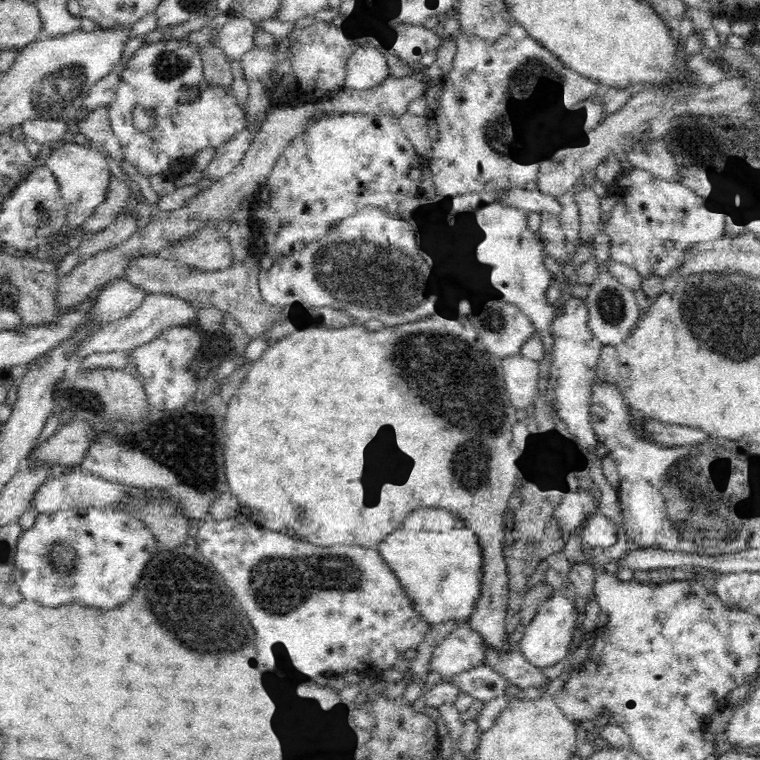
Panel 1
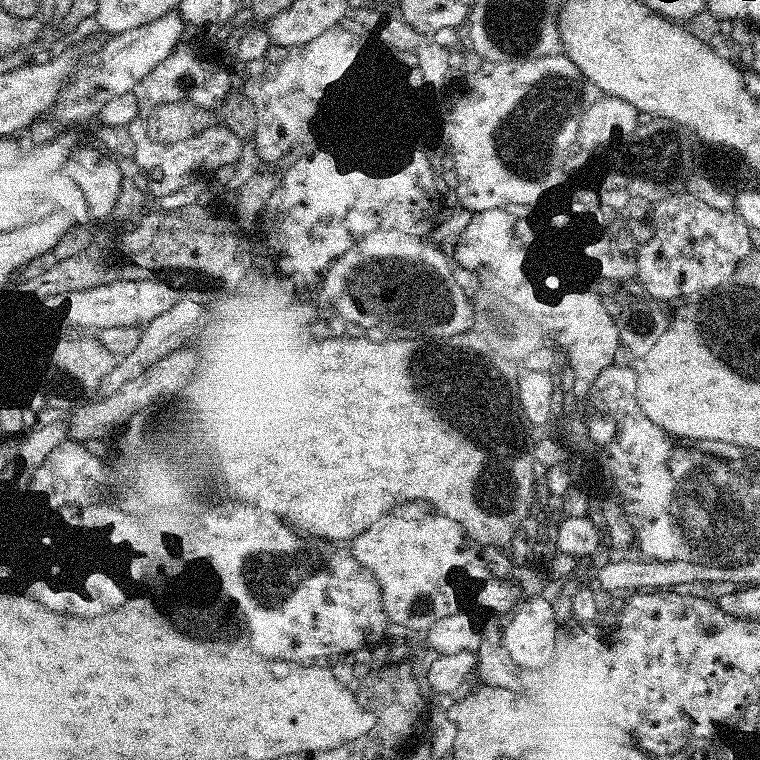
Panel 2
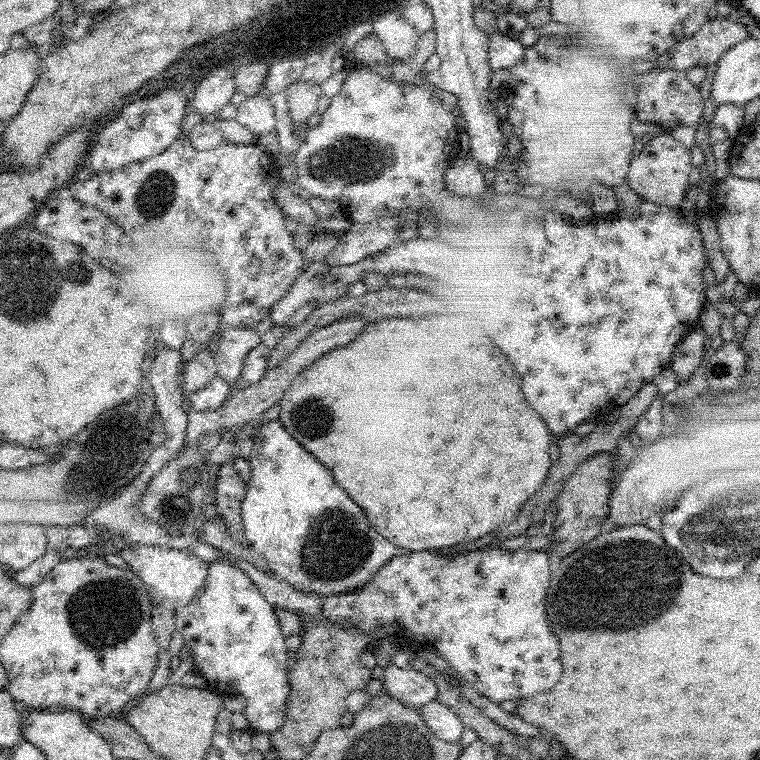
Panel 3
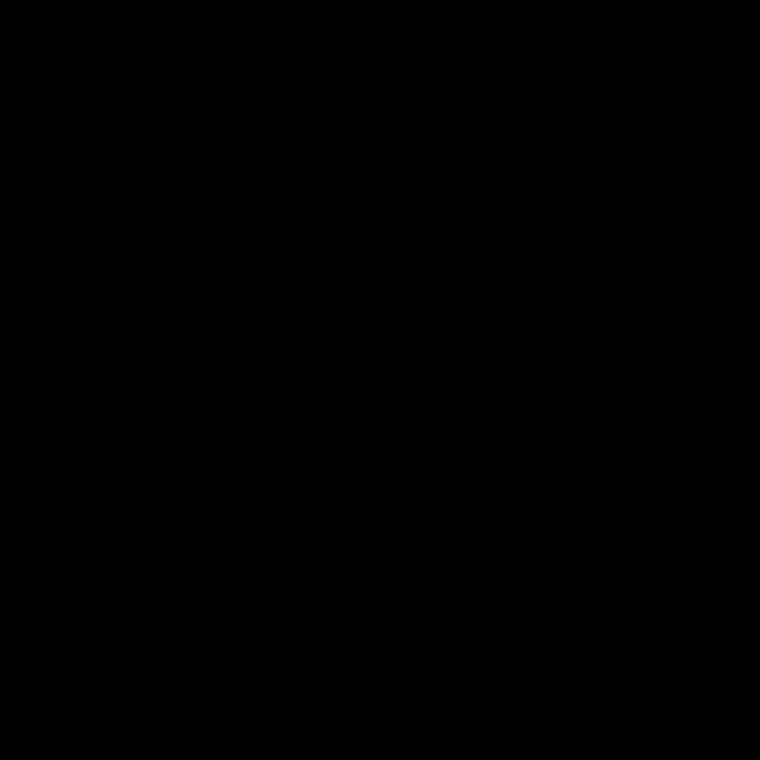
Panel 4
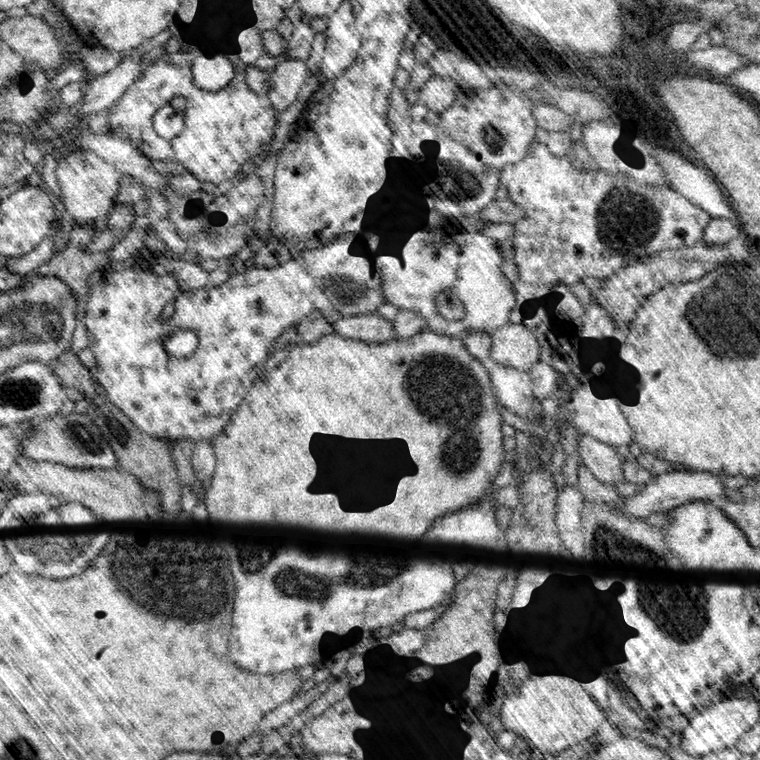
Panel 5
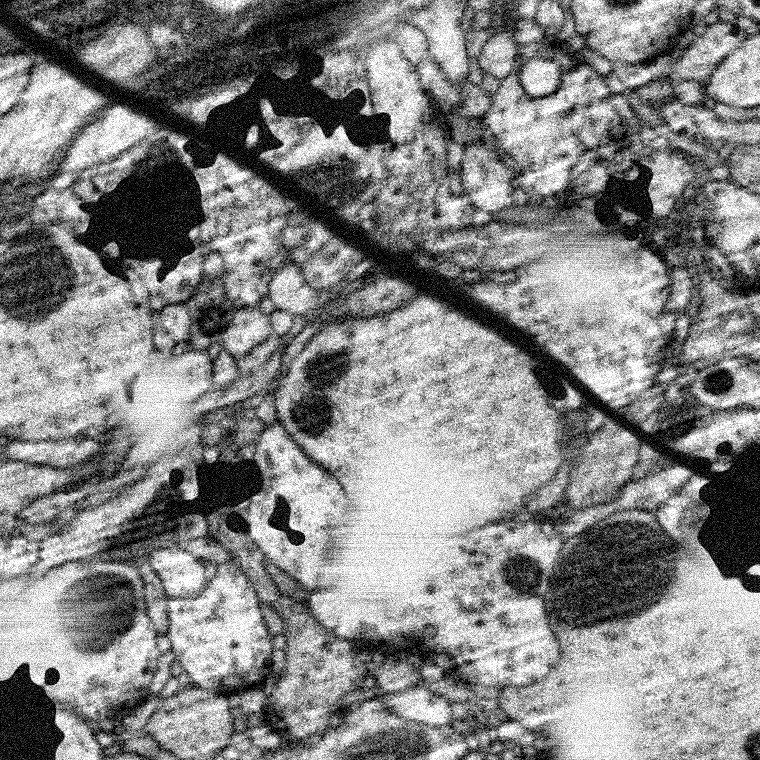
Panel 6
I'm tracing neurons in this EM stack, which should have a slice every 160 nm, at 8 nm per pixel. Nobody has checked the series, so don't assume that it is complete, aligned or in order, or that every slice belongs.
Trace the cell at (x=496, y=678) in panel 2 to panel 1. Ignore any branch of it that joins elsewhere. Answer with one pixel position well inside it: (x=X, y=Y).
(x=336, y=434)

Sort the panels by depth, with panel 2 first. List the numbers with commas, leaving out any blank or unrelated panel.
2, 1, 5, 6, 3

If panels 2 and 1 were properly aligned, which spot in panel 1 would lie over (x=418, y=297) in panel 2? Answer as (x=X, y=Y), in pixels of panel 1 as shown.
(x=403, y=285)

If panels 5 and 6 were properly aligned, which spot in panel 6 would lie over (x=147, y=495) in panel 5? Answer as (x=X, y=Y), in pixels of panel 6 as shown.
(x=620, y=458)

